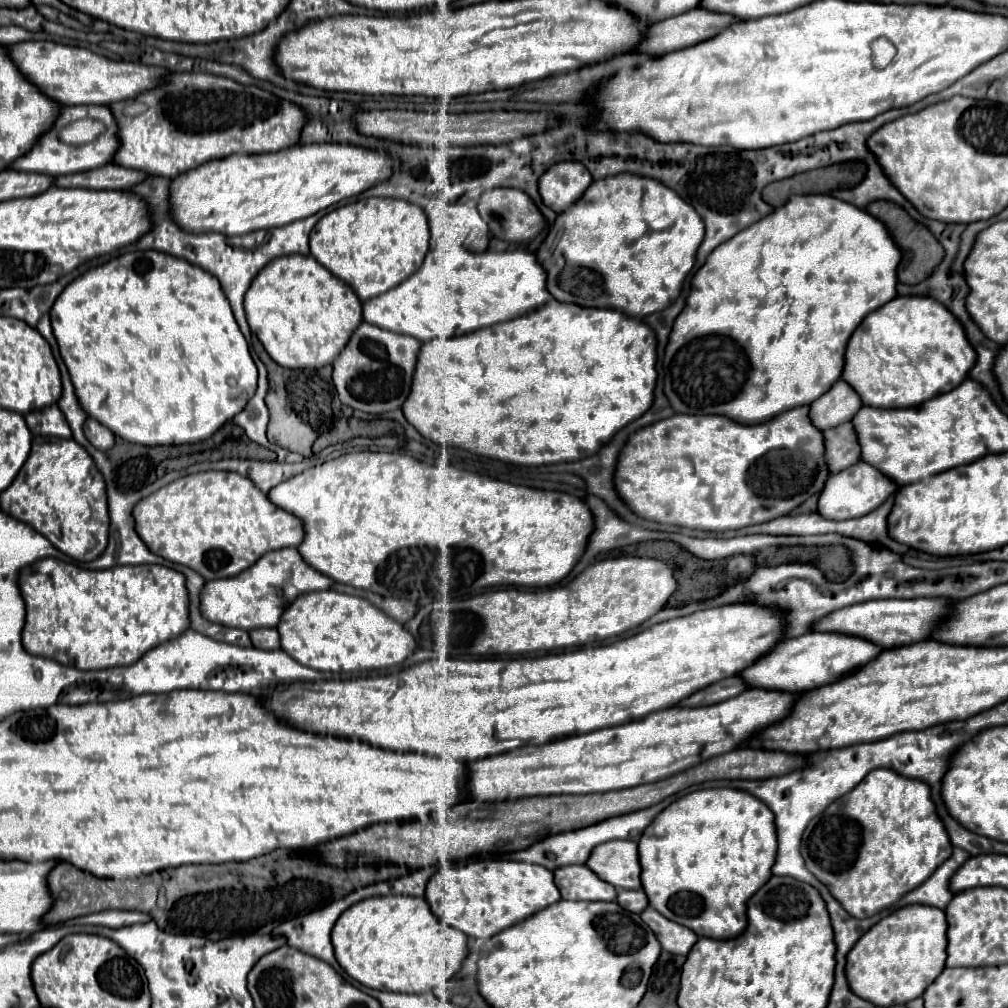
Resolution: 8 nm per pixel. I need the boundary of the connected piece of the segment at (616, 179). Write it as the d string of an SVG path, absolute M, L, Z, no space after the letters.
M619 173L597 179L565 213L559 213L547 237L537 249L537 259L547 273L551 297L581 307L617 309L629 317L643 319L667 309L681 291L687 273L695 265L697 245L705 235L699 213L685 203L673 189L667 189L651 177Z

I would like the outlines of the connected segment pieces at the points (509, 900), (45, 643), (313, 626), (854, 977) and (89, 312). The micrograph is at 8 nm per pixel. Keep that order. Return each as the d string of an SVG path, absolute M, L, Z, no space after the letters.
M487 859L458 867L441 867L429 879L425 899L431 911L449 927L463 931L467 937L489 939L545 909L545 905L559 901L561 895L553 883L553 873L541 865Z
M47 557L19 571L19 589L27 609L25 627L21 635L25 651L31 655L61 661L61 665L75 667L81 671L131 665L141 659L143 653L147 653L149 649L169 639L175 639L185 629L189 629L189 599L185 589L185 577L165 565L129 565L89 571L73 563Z
M331 589L303 593L291 601L281 615L277 631L281 635L281 649L295 661L331 673L353 673L399 665L417 647L415 639L403 625L389 619L367 599Z
M907 905L873 925L849 951L845 975L853 993L873 1005L903 1005L923 995L923 991L945 969L947 947L945 913L929 905Z
M131 251L123 253L99 267L93 267L73 279L57 297L51 309L51 327L53 335L59 345L59 353L63 363L67 365L67 371L71 375L71 383L75 387L75 395L79 405L85 409L85 413L93 419L97 419L101 425L111 429L111 433L123 437L129 443L141 443L141 445L183 445L183 443L195 443L201 439L211 437L221 425L225 425L229 419L233 419L253 397L257 389L257 367L251 359L249 345L239 331L239 325L235 323L231 305L227 297L221 291L219 281L203 271L197 265L191 265L185 259L157 253L157 251Z

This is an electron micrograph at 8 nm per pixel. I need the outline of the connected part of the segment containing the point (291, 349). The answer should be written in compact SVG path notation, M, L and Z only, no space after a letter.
M289 255L277 257L257 277L245 293L245 313L251 331L259 337L269 357L287 369L321 369L331 365L333 359L341 353L345 343L349 341L351 333L361 325L361 301L353 293L349 285L341 279L333 277L321 263L315 261L313 255Z

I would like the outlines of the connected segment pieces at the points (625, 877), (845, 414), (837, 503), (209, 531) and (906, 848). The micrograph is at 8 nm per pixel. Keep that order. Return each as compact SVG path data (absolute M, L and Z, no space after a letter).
M609 841L597 845L589 855L587 867L603 881L619 889L641 889L639 855L633 841Z
M837 381L827 393L823 393L817 401L809 405L809 417L813 425L817 425L817 429L825 431L851 421L859 407L859 395L845 381Z
M859 461L851 469L829 475L829 481L825 483L825 489L819 495L817 511L821 511L821 517L829 517L831 521L833 519L835 521L845 521L849 517L861 517L861 515L877 509L895 489L897 489L897 485L891 479L887 479L875 467Z
M203 471L181 477L133 507L135 531L147 549L171 563L185 565L207 581L233 577L249 569L263 553L299 547L303 525L291 513L271 505L251 479L231 471Z
M873 769L873 773L869 773L851 793L837 799L825 809L825 813L815 817L801 839L805 867L823 885L827 885L829 893L833 893L841 907L857 919L871 917L921 885L951 851L953 845L949 843L947 831L935 813L929 787L923 781L901 777L891 769Z

